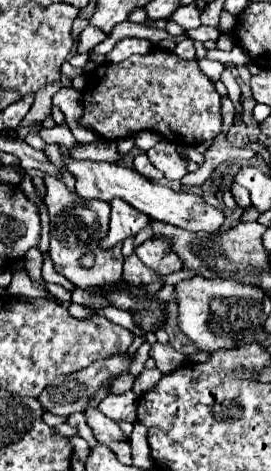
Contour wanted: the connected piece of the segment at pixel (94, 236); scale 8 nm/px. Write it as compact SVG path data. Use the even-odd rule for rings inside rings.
M53 176L45 178L45 186L47 186L45 204L47 204L47 212L49 212L49 220L51 220L49 254L51 254L55 272L65 276L71 284L75 284L79 288L93 288L97 284L115 284L121 278L121 268L123 268L121 244L117 244L109 250L99 248L99 242L109 232L109 210L111 210L109 202L95 200L95 198L93 200L79 198L77 194L69 192L61 180L57 180ZM87 252L95 254L95 264L91 268L83 268L79 264L79 260Z

